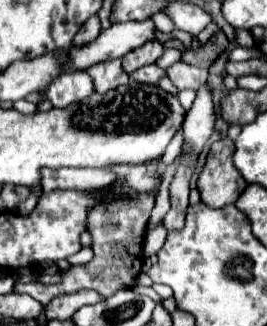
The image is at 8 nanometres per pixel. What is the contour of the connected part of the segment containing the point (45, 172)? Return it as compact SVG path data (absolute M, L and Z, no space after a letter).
M42 168L40 180L44 192L56 188L102 188L114 182L114 174L106 168Z

